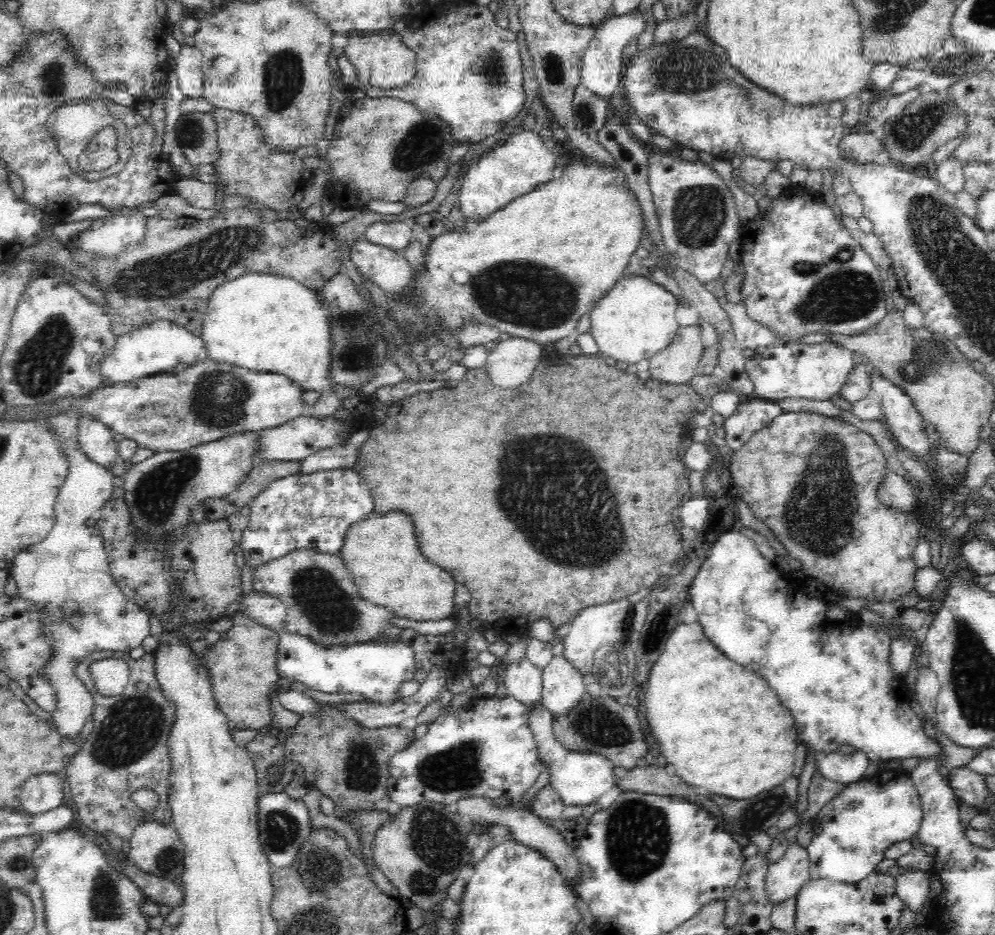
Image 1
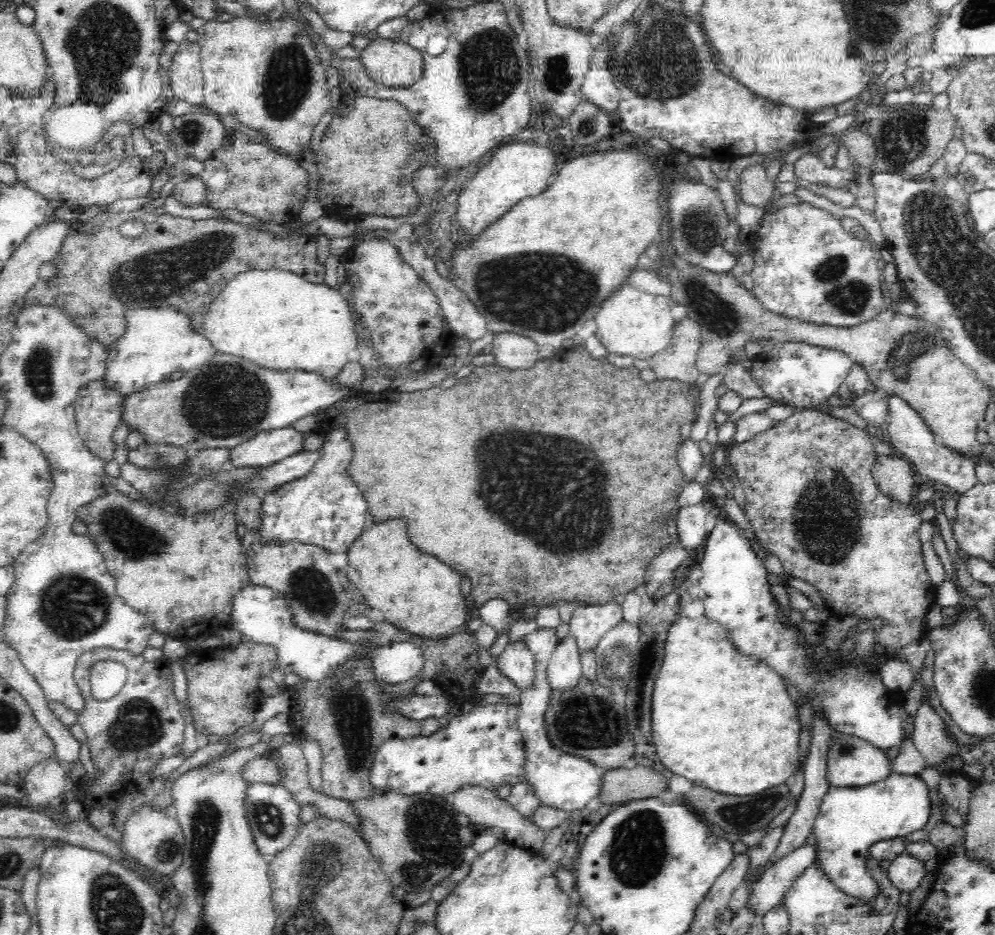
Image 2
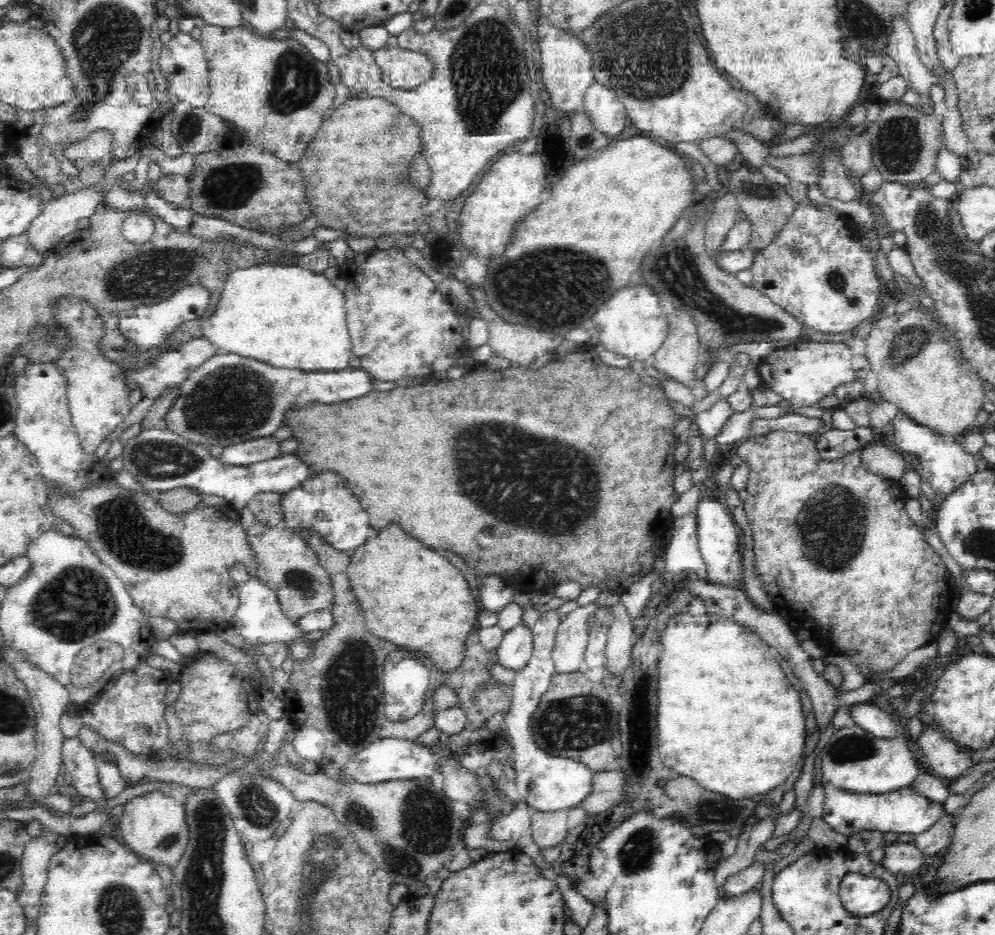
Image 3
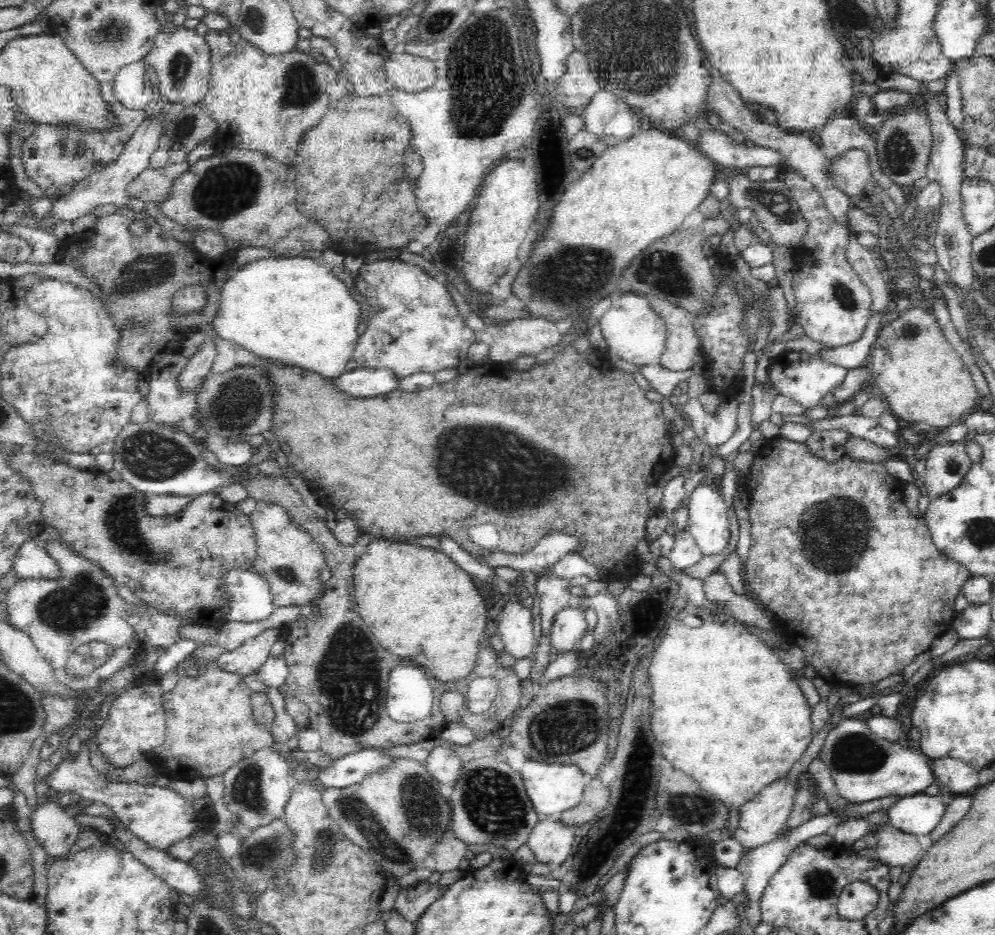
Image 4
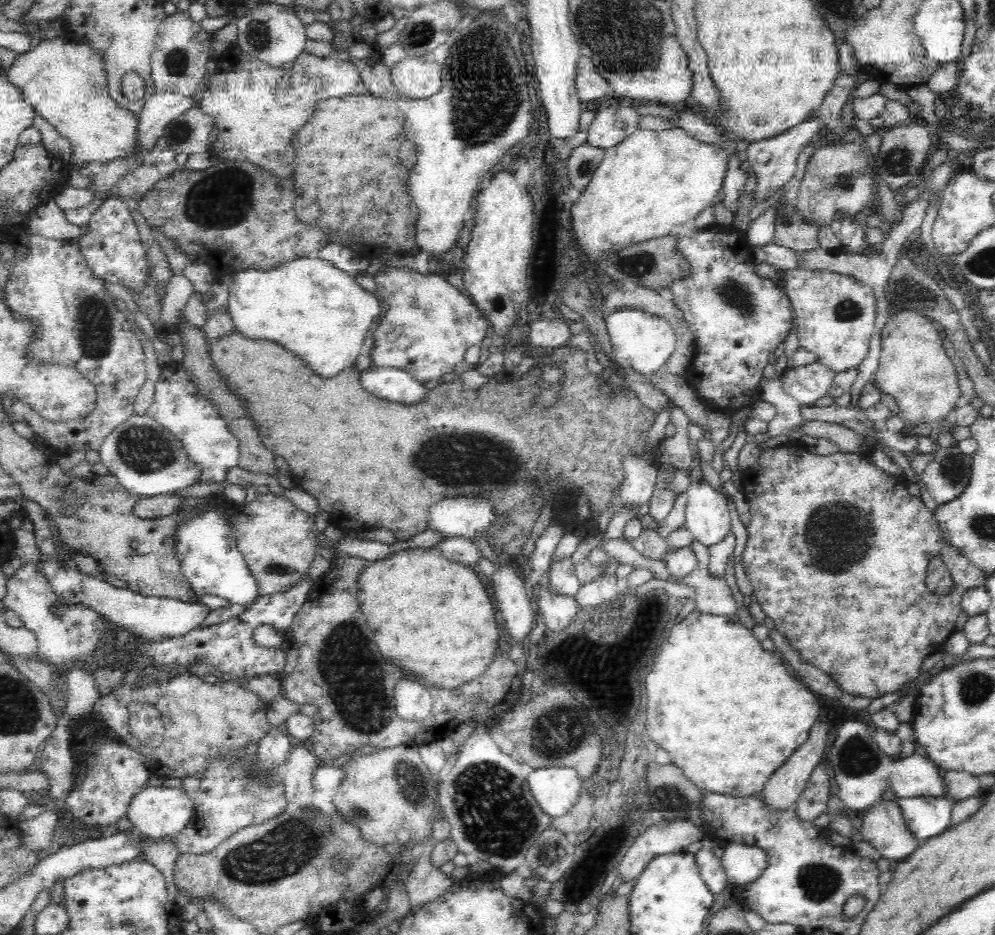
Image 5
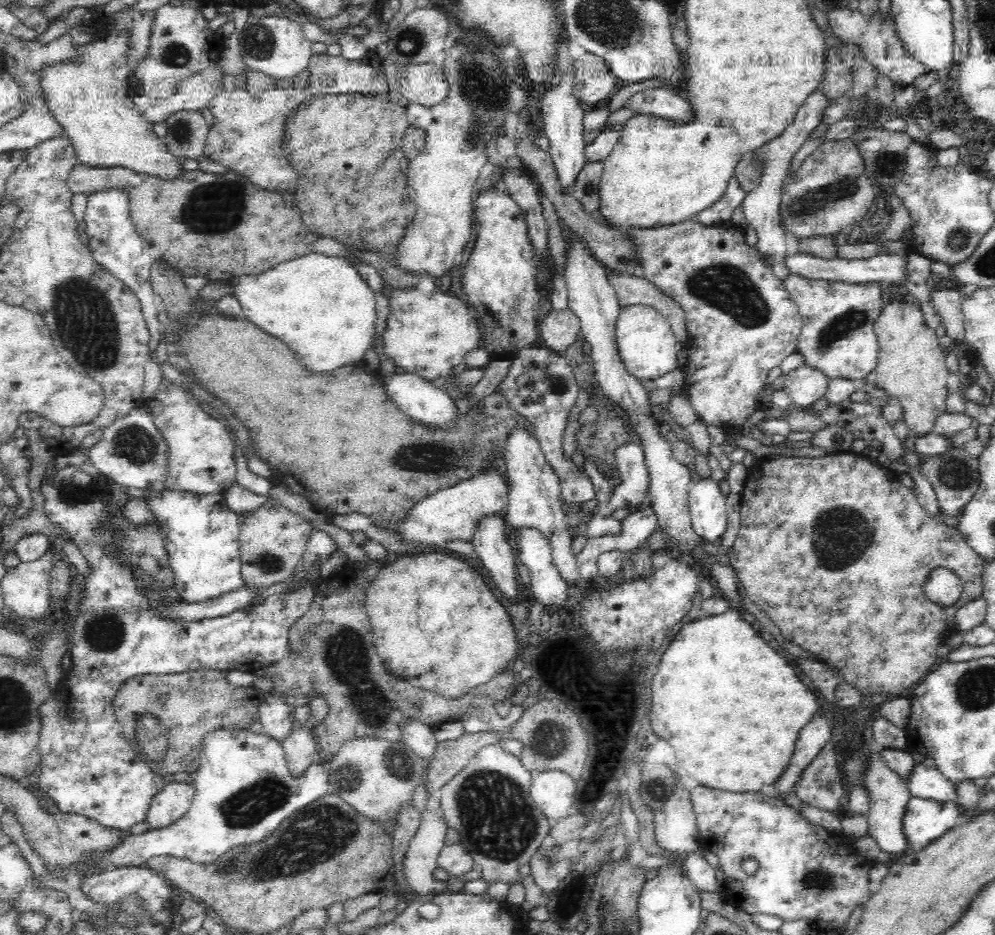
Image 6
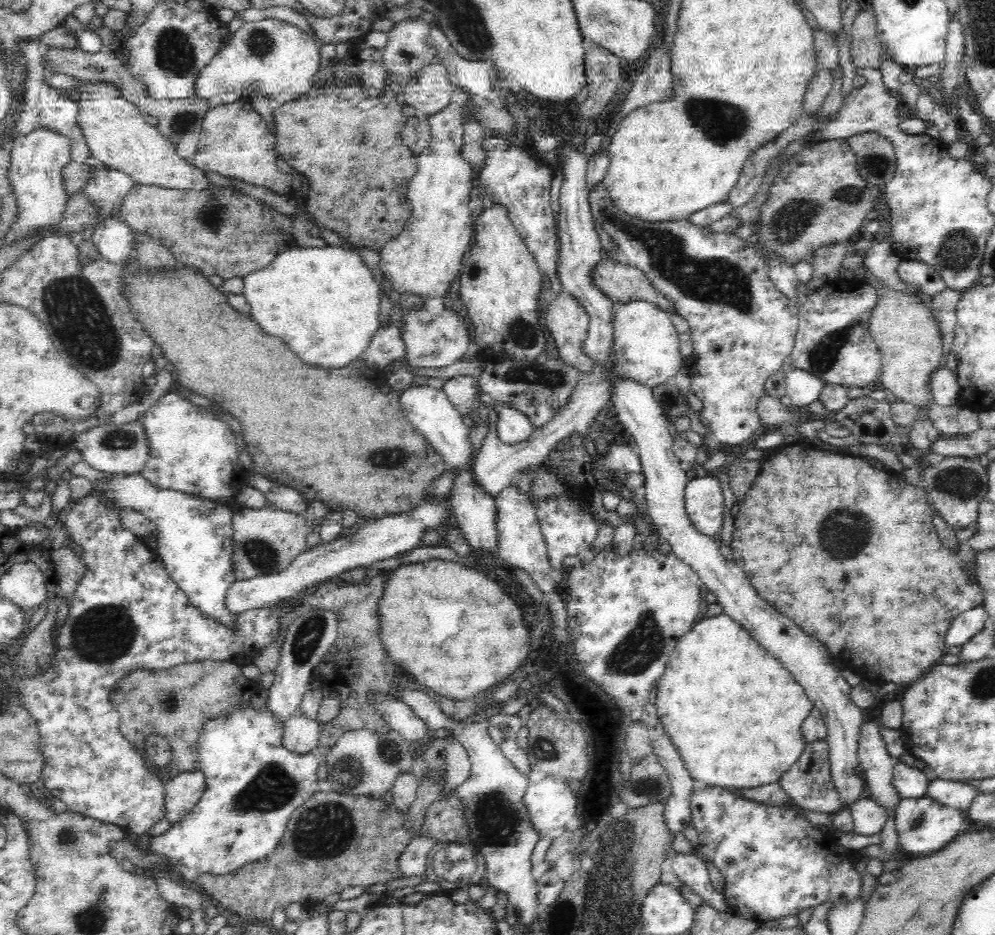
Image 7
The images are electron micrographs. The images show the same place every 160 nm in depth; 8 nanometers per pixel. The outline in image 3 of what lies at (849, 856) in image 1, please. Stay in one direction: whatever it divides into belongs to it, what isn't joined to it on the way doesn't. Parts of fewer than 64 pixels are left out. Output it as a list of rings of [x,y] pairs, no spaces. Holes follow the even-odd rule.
[[[823,781],[822,820],[834,831],[848,837],[860,830],[879,830],[882,833],[894,831],[904,834],[920,834],[936,822],[951,806],[932,802],[920,794],[914,793],[910,786],[886,795],[852,794],[836,789],[832,784]],[[860,873],[846,874],[839,886],[839,899],[846,913],[864,918],[882,910],[890,900],[888,885]]]

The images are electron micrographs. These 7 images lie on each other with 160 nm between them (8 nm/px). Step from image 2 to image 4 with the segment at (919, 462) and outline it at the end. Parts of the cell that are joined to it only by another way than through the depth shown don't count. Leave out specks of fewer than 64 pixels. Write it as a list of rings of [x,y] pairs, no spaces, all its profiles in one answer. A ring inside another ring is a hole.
[[[942,440],[928,452],[925,484],[930,502],[960,486],[973,462],[965,451],[965,443]]]

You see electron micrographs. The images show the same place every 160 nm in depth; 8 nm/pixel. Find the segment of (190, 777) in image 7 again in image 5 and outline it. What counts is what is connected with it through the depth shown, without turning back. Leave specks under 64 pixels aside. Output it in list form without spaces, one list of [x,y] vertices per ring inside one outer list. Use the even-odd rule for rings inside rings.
[[[154,786],[130,804],[128,820],[138,832],[156,839],[182,830],[192,813],[193,798],[185,788]]]

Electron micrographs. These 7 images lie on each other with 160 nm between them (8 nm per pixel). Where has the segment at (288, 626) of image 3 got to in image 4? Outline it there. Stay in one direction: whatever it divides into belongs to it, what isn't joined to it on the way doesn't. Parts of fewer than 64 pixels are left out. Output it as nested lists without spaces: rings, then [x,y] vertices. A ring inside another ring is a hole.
[[[230,567],[219,578],[219,587],[230,607],[228,620],[252,622],[265,619],[273,611],[268,583],[253,570]]]

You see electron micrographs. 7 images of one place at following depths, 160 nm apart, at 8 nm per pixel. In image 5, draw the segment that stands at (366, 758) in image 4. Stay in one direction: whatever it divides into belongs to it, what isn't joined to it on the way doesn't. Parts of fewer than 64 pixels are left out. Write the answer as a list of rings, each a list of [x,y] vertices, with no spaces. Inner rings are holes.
[[[322,762],[314,769],[312,789],[315,793],[312,803],[320,808],[324,815],[330,816],[336,810],[333,798],[341,782],[341,768]]]

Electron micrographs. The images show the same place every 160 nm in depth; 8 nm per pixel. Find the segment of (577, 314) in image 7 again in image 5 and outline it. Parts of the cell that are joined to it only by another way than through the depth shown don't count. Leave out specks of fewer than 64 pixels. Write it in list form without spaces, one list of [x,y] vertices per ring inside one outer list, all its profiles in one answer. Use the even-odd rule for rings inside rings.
[[[533,316],[529,320],[528,342],[533,346],[551,347],[552,349],[568,344],[570,324],[564,318],[547,320],[544,316]]]

